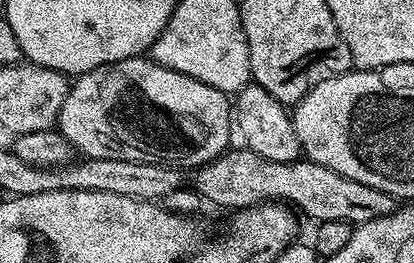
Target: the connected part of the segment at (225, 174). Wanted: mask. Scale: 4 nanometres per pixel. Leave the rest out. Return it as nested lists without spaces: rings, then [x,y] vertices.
[[[245,145],[237,147],[224,151],[194,172],[193,186],[200,200],[207,202],[208,199],[215,207],[230,209],[255,207],[259,203],[285,203],[300,216],[315,219],[316,224],[345,221],[358,225],[385,217],[396,209],[395,196],[373,189],[373,185],[361,185],[356,179],[341,177],[341,173],[333,173],[333,169],[312,163],[306,157],[300,158],[298,163],[268,161]]]

